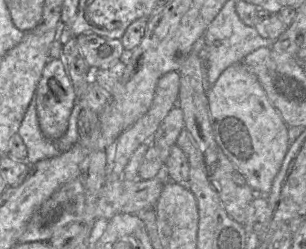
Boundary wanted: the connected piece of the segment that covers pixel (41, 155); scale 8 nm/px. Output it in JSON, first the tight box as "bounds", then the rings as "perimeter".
{"bounds":[17,93,81,164],"perimeter":[[[35,93],[17,132],[27,147],[28,164],[56,157],[71,149],[79,141],[78,118],[81,111],[81,106],[75,103],[66,133],[57,140],[49,140],[39,126]]]}

